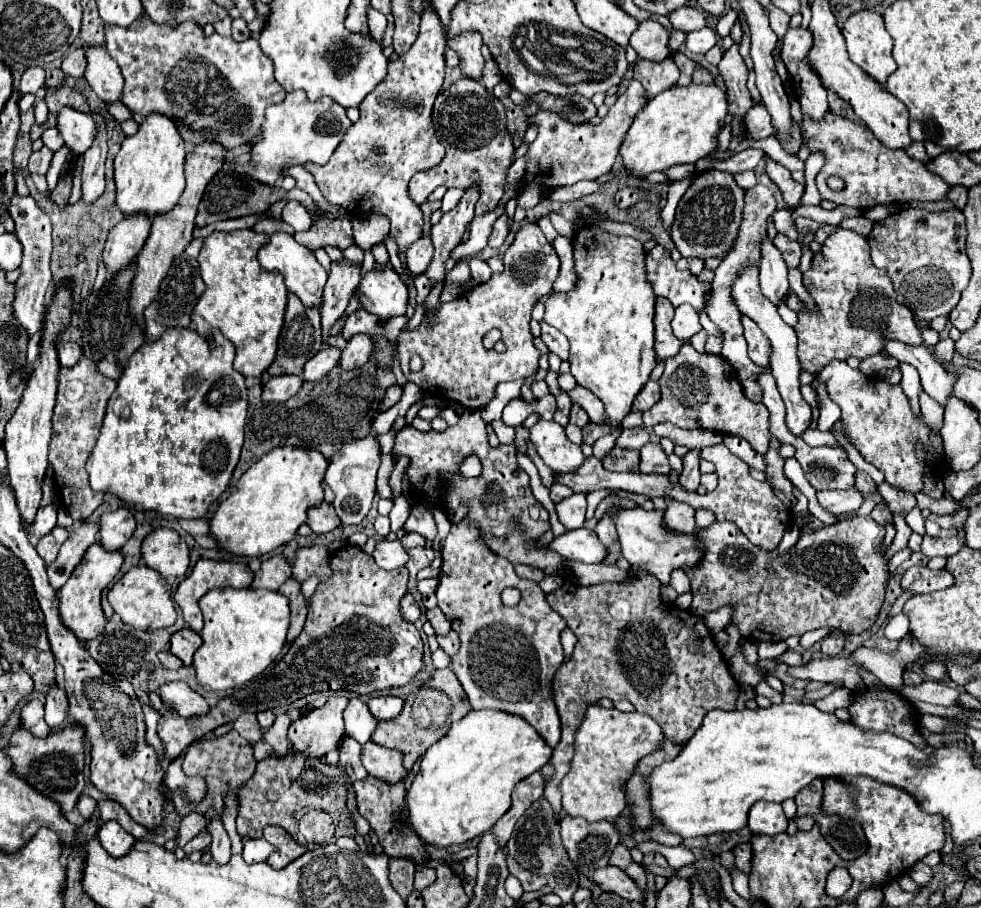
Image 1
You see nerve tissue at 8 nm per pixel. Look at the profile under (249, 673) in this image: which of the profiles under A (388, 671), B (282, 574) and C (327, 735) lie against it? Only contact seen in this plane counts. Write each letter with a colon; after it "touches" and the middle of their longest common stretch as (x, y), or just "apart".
A: touches (255, 677)
B: touches (264, 589)
C: apart

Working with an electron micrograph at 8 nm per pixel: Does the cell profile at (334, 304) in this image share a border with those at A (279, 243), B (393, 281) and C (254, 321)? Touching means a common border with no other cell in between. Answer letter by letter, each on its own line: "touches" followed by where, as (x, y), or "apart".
A: touches (323, 289)
B: touches (357, 285)
C: apart

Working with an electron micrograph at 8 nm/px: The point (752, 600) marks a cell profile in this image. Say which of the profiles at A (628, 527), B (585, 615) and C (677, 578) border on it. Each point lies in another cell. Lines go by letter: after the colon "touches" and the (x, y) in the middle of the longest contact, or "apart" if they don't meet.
A: touches (701, 548)
B: touches (695, 613)
C: touches (687, 577)

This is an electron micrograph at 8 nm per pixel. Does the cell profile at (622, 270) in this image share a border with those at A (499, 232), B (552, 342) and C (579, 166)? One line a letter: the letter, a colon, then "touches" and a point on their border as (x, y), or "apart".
A: apart
B: touches (562, 333)
C: apart

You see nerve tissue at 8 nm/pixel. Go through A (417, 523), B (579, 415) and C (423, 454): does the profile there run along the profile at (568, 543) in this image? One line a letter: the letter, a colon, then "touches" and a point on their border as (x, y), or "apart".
A: apart
B: apart
C: touches (557, 553)

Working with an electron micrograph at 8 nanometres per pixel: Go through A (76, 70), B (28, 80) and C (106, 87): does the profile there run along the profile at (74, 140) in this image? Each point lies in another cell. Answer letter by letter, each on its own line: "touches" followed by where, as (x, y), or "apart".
A: apart
B: apart
C: apart

